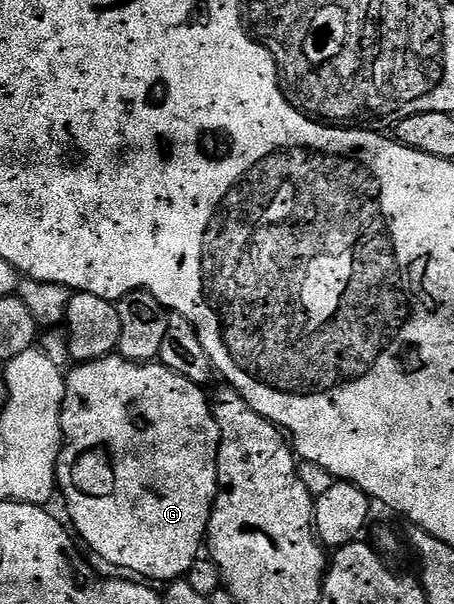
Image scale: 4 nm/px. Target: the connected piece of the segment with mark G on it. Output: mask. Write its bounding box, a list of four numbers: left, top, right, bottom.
[56,291,220,584]

